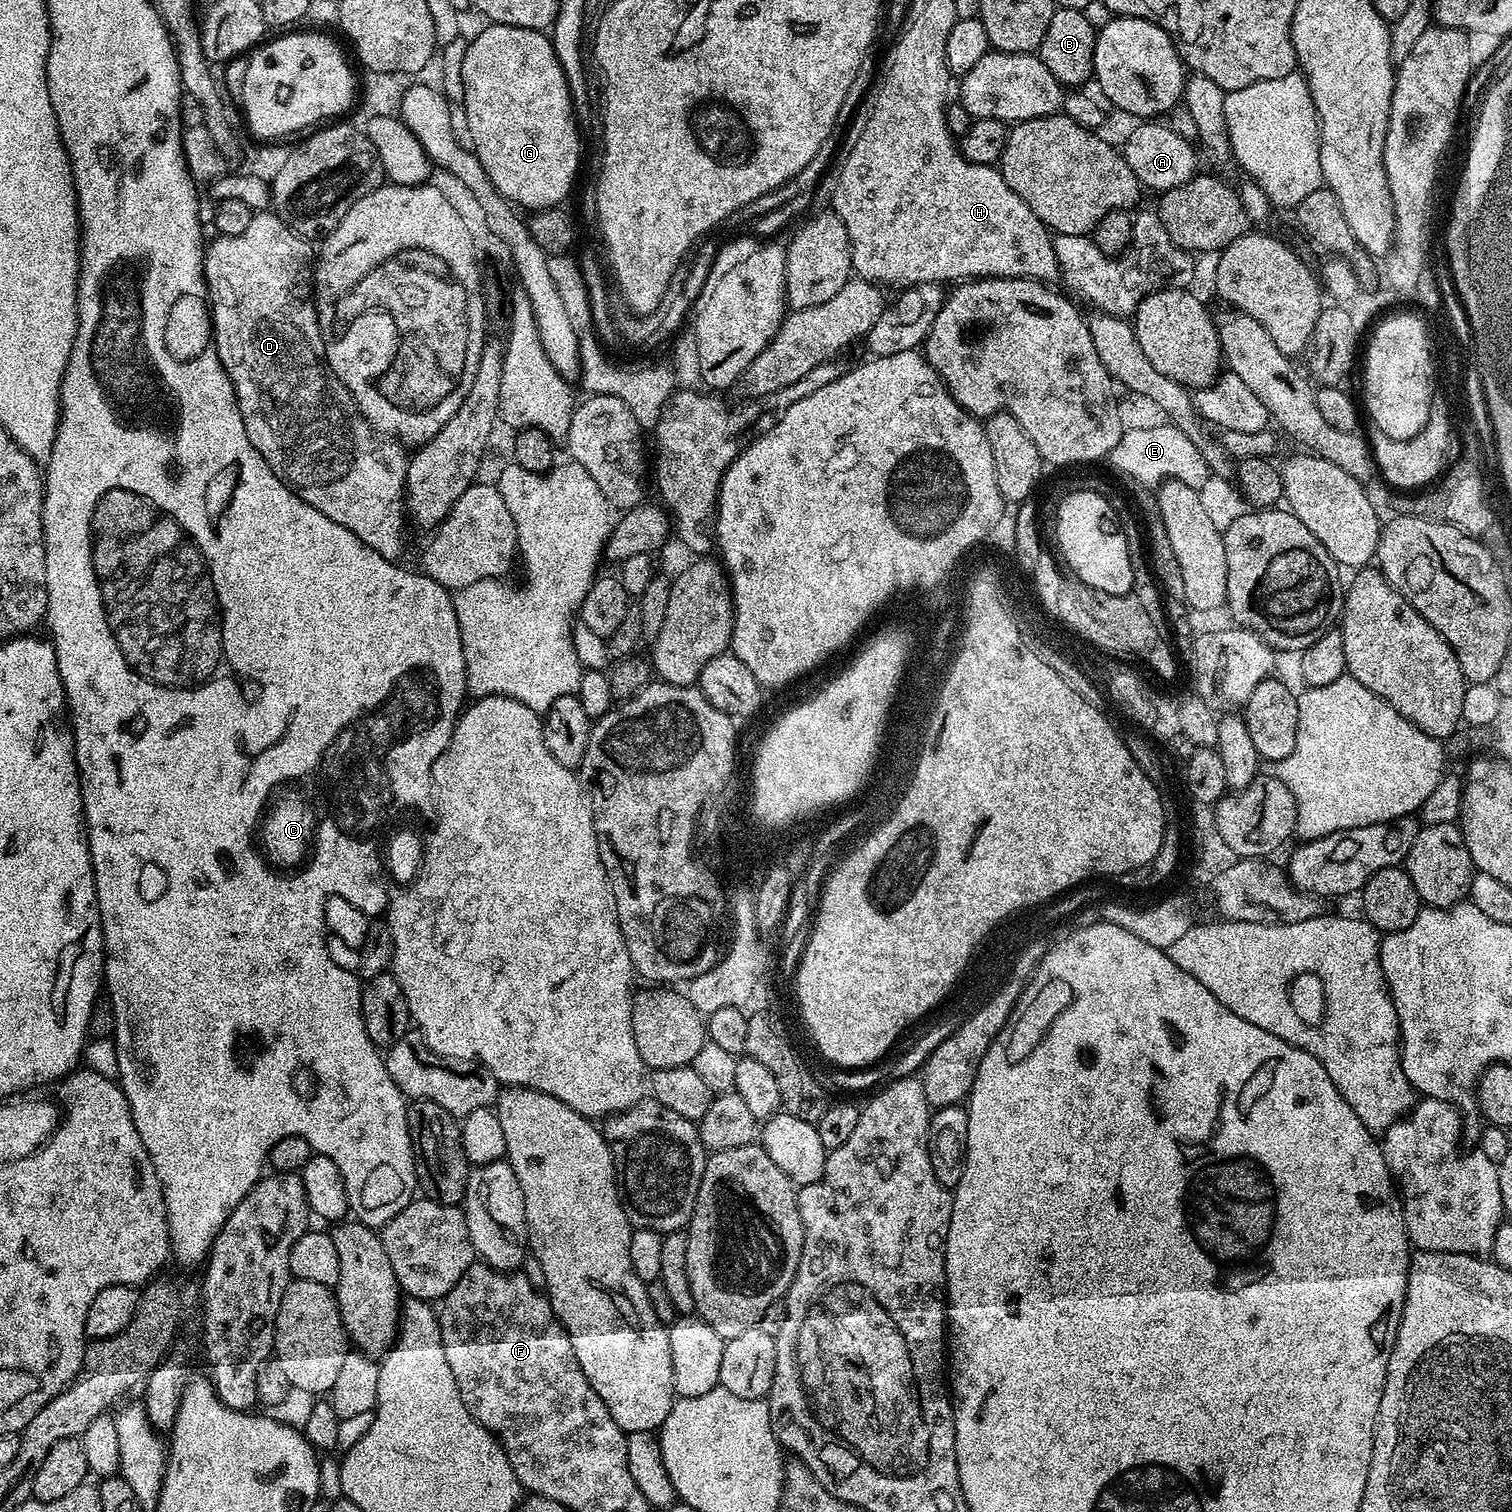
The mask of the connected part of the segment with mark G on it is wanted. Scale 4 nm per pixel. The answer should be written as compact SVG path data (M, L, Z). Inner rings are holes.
M489 23L487 27L467 41L465 56L461 60L466 131L472 139L470 148L481 160L490 181L513 205L529 210L563 205L563 200L572 192L572 183L580 168L581 129L555 47L543 31L495 23Z

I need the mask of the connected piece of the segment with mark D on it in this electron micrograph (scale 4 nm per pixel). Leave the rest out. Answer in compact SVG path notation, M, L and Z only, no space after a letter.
M271 210L257 211L250 218L250 226L243 234L217 235L215 239L216 241L213 244L211 241L204 250L204 282L208 286L214 350L222 362L224 372L234 386L238 410L242 414L242 422L246 426L246 434L250 438L254 450L258 450L258 454L262 454L262 458L266 458L270 470L274 470L276 477L288 485L293 492L296 492L298 498L310 502L310 506L314 506L314 510L322 510L322 514L326 514L326 518L330 518L330 522L338 522L338 526L346 526L346 530L358 534L358 538L362 538L362 542L366 542L366 546L370 546L370 550L378 550L378 554L382 554L387 560L399 561L401 559L400 551L404 548L404 524L406 525L404 487L406 486L410 456L405 445L401 444L399 440L385 438L373 428L370 421L360 413L360 408L354 402L350 390L346 390L344 383L328 367L328 361L324 358L324 334L320 331L318 300L314 295L313 245L298 235L281 216L277 216Z

